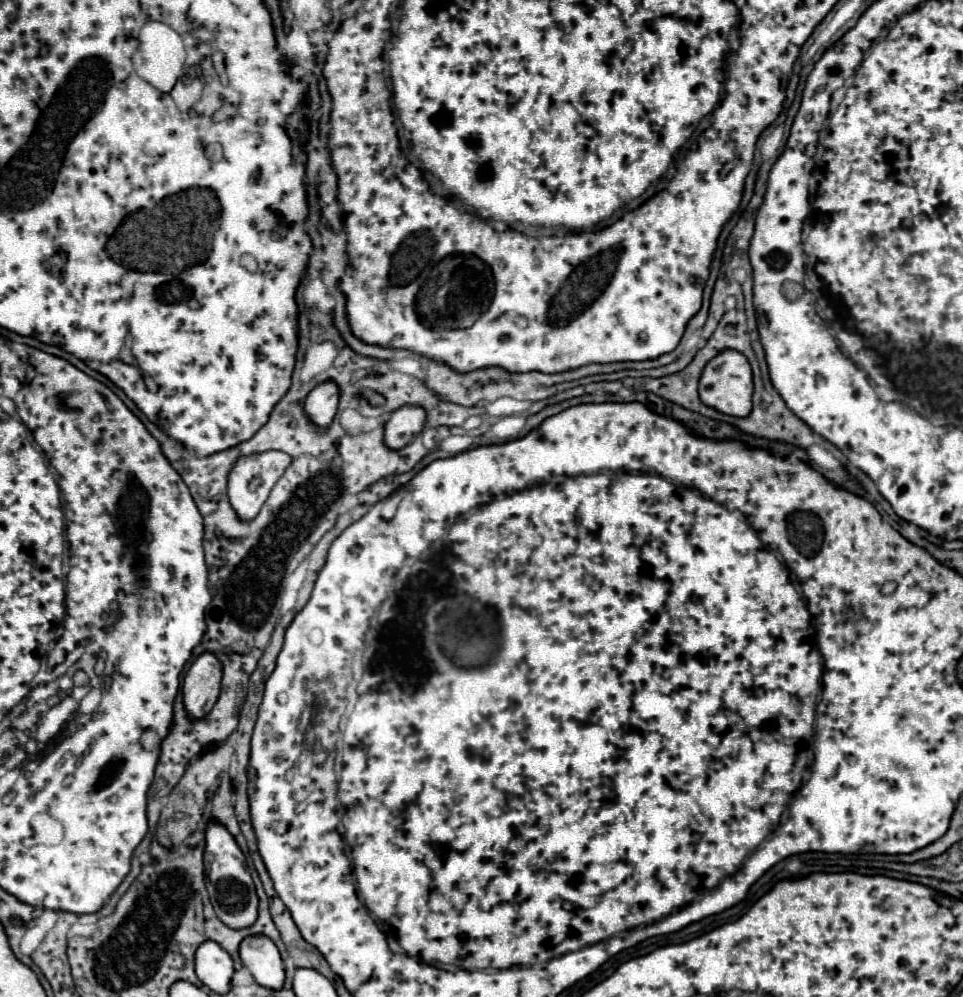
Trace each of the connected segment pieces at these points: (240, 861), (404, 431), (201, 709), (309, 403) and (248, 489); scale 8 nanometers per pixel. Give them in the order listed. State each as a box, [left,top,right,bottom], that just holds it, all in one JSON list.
[[205,820,257,928],[385,406,427,448],[183,652,223,718],[305,380,339,428],[229,452,289,520]]

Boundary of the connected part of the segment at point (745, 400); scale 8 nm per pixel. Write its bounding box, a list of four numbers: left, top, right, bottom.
[699,350,753,416]

